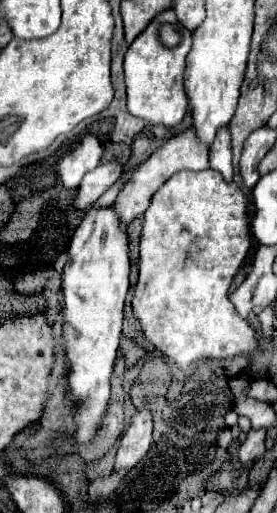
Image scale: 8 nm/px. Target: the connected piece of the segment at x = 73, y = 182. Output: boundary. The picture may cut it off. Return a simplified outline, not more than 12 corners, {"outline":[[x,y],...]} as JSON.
{"outline":[[86,134],[60,162],[64,186],[78,188],[102,158],[98,138]]}

